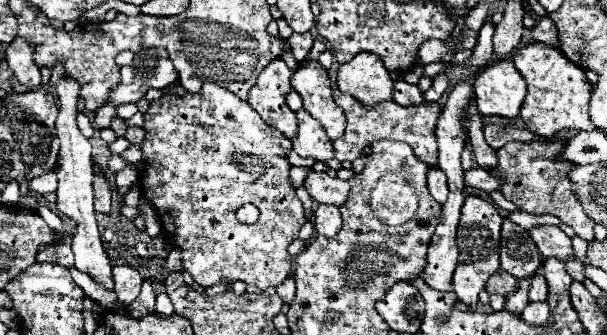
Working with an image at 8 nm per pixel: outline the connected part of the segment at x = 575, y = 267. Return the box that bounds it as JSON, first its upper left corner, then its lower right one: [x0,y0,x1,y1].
[566,259,584,281]

